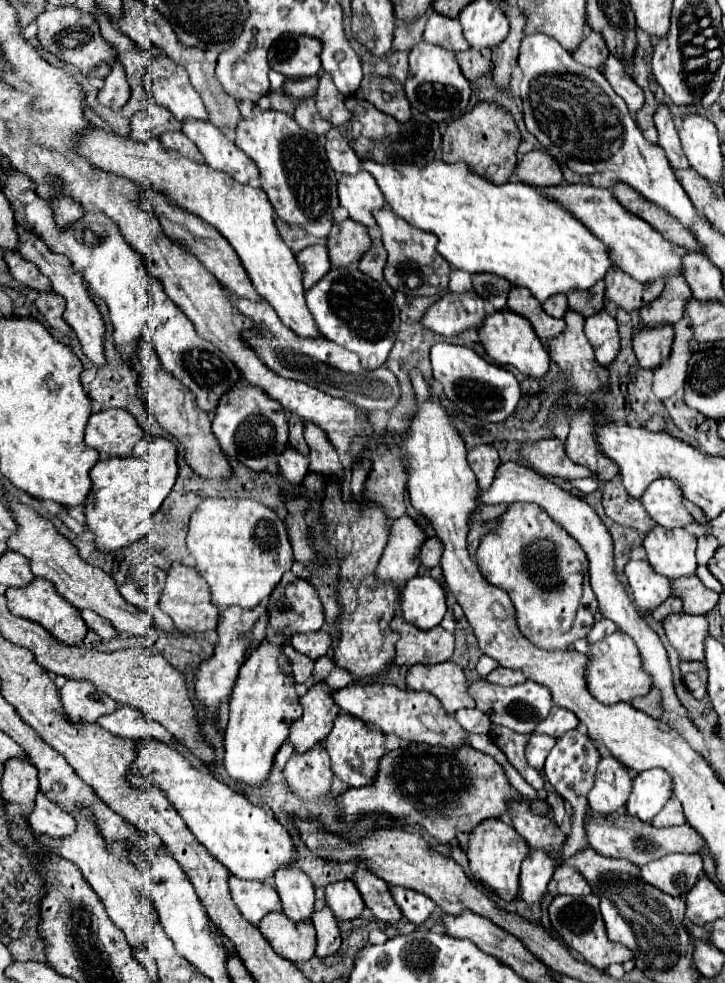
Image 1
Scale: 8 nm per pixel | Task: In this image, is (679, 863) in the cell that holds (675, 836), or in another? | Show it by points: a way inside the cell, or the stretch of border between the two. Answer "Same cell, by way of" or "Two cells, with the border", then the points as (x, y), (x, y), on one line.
Two cells, with the border (640, 869), (643, 866), (645, 866), (645, 864), (648, 864), (653, 860), (658, 860), (659, 858), (666, 856), (667, 854), (695, 853), (702, 855)

